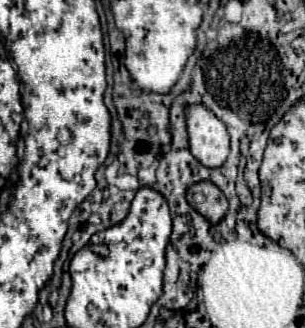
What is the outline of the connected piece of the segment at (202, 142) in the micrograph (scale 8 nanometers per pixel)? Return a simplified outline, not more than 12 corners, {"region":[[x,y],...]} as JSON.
{"region":[[207,107],[187,109],[191,155],[207,169],[229,155],[229,135]]}

